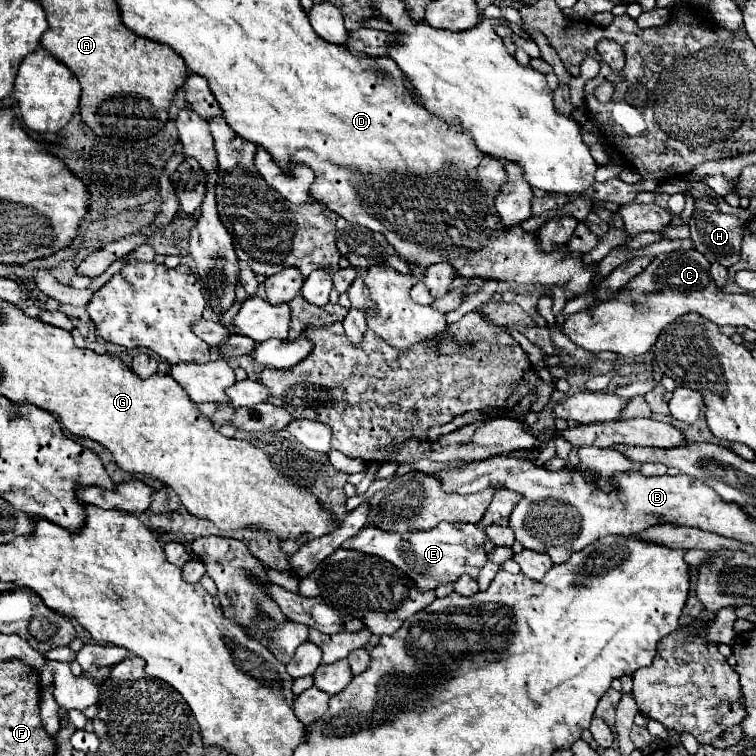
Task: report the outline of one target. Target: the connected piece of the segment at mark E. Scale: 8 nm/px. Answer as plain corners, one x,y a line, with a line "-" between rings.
440,522
430,530
414,530
406,534
380,532
380,528
368,526
364,528
364,532
362,532
362,540
358,540
362,544
362,548
358,550
364,554
372,550
372,556
388,560
390,564
406,572
416,582
416,588
420,590
436,590
442,584
456,582
462,574
476,578
480,568
488,560
488,554
484,552
486,532
480,530
476,524
466,524
462,528
456,528
454,524

